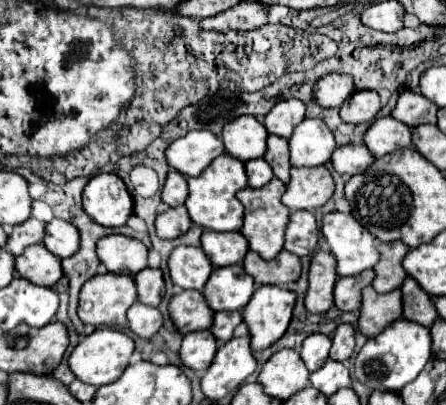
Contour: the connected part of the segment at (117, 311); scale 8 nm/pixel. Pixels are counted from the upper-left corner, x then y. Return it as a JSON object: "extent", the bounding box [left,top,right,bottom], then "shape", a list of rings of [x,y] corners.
{"extent":[78,273,136,327],"shape":[[[104,273],[88,279],[80,291],[78,317],[86,325],[124,327],[126,311],[136,301],[136,285],[128,275]]]}

